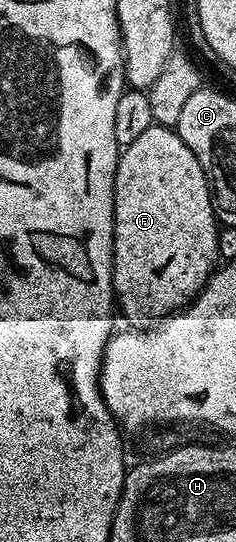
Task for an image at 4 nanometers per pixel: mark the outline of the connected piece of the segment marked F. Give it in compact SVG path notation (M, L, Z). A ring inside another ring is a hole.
M157 125L144 129L144 134L136 137L136 141L132 141L132 145L125 147L119 154L118 168L114 174L114 285L112 290L121 314L123 311L130 319L138 319L141 315L161 317L189 307L210 280L210 276L215 274L216 264L220 259L218 254L219 230L220 224L218 218L214 216L214 206L210 200L210 186L206 180L206 174L200 161L196 161L192 149L184 145L177 130Z

